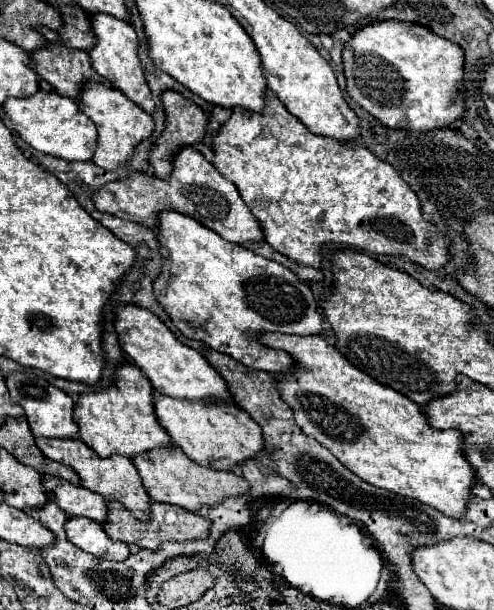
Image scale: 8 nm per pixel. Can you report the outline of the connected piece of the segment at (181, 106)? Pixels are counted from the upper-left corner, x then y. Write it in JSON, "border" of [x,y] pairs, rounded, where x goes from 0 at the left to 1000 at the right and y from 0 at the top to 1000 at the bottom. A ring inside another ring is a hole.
{"border":[[[334,149],[326,162],[330,162],[330,172],[334,172],[334,182],[338,182],[338,205],[334,205],[330,221],[318,228],[318,234],[314,234],[310,248],[306,248],[302,267],[314,277],[314,290],[338,293],[346,287],[346,280],[350,280],[354,254],[370,241],[391,241],[391,238],[411,234],[411,228],[419,221],[419,198],[423,198],[423,192],[415,189],[415,182],[399,169],[391,169],[387,162],[374,162],[358,149]]]}

